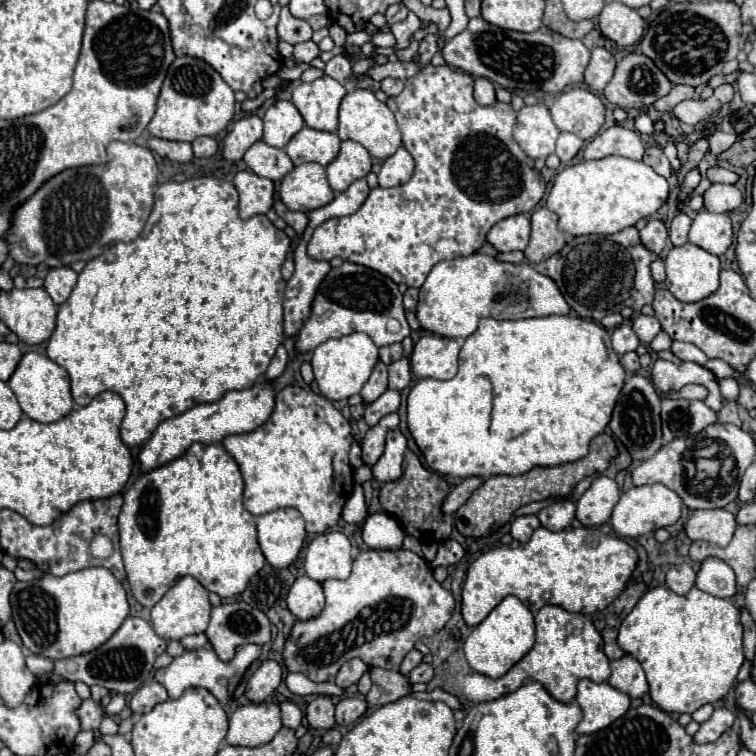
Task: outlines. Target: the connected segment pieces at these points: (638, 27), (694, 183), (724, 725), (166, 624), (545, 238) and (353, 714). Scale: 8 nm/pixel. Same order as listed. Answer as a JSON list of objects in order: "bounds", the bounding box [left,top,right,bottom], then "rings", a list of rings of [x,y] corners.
[{"bounds":[598,3,644,47],"rings":[[[624,3],[606,5],[600,13],[598,25],[602,35],[612,39],[620,47],[634,45],[644,33],[644,19],[636,9],[630,9]]]},{"bounds":[678,167,702,203],"rings":[[[694,167],[694,169],[690,169],[690,171],[686,173],[684,181],[680,183],[680,195],[678,195],[678,203],[684,203],[684,201],[686,201],[686,199],[692,195],[692,191],[698,187],[700,179],[702,179],[702,173],[698,171],[698,167]]]},{"bounds":[694,707,736,743],"rings":[[[718,707],[714,709],[712,717],[700,725],[698,733],[694,735],[694,741],[696,743],[712,743],[716,741],[726,729],[734,727],[736,725],[736,717],[732,711],[728,711],[726,707]]]},{"bounds":[152,577,210,641],"rings":[[[182,577],[178,579],[168,591],[166,595],[152,607],[152,625],[156,635],[160,635],[162,639],[170,641],[170,639],[182,639],[186,635],[194,635],[194,633],[204,633],[210,621],[210,601],[208,601],[208,591],[202,587],[202,583],[198,583],[194,577]]]},{"bounds":[524,207,566,263],"rings":[[[542,207],[532,213],[532,237],[524,255],[532,263],[540,263],[550,255],[556,255],[566,245],[566,235],[558,229],[558,215]]]},{"bounds":[336,697,368,725],"rings":[[[352,697],[352,699],[342,699],[338,705],[336,705],[336,723],[338,725],[350,725],[354,721],[358,721],[368,709],[368,703],[366,699],[358,699],[358,697]]]}]

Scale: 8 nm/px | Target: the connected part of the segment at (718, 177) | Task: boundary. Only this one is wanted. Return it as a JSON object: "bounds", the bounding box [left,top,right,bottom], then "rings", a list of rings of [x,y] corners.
{"bounds":[708,169,738,185],"rings":[[[710,169],[708,171],[708,179],[712,181],[712,183],[730,183],[730,185],[734,185],[736,181],[738,181],[738,175],[734,173],[734,171],[730,171],[730,169]]]}

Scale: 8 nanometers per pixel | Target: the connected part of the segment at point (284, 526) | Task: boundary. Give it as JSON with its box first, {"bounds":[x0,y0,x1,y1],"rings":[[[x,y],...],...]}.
{"bounds":[256,509,306,569],"rings":[[[278,509],[260,515],[256,525],[258,543],[266,561],[276,569],[284,569],[294,563],[306,539],[302,515],[294,509]]]}

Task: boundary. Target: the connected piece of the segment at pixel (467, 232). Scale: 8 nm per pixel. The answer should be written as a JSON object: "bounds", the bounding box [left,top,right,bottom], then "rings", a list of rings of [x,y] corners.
{"bounds":[308,63,546,289],"rings":[[[428,63],[420,67],[418,75],[406,81],[404,91],[398,97],[390,97],[386,103],[396,115],[402,131],[402,145],[416,159],[412,179],[390,189],[376,187],[354,215],[322,223],[308,243],[308,255],[324,261],[342,257],[344,261],[370,267],[390,277],[394,283],[406,283],[408,287],[420,289],[436,263],[442,259],[478,253],[488,231],[498,221],[510,215],[534,211],[546,191],[546,183],[540,171],[534,167],[534,161],[512,137],[516,111],[510,107],[510,103],[496,101],[488,107],[476,103],[474,79],[468,73],[448,65],[436,67]]]}

